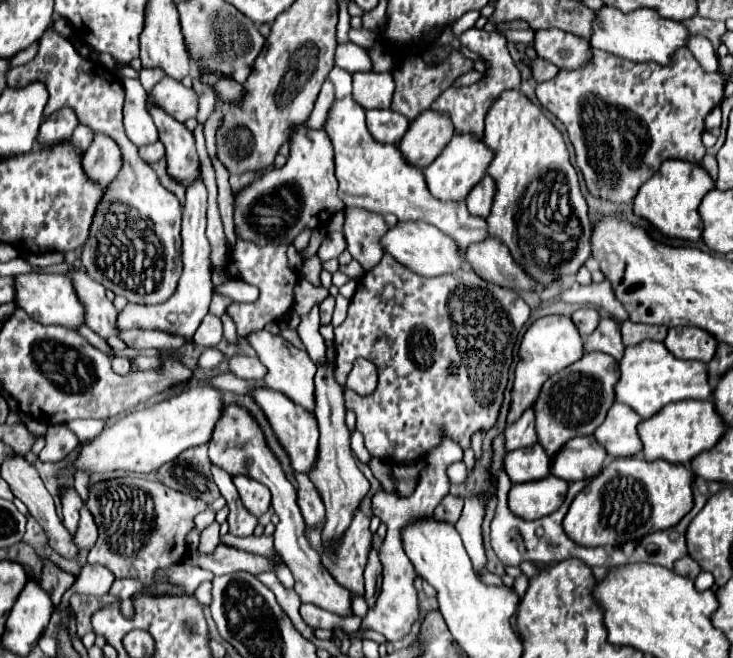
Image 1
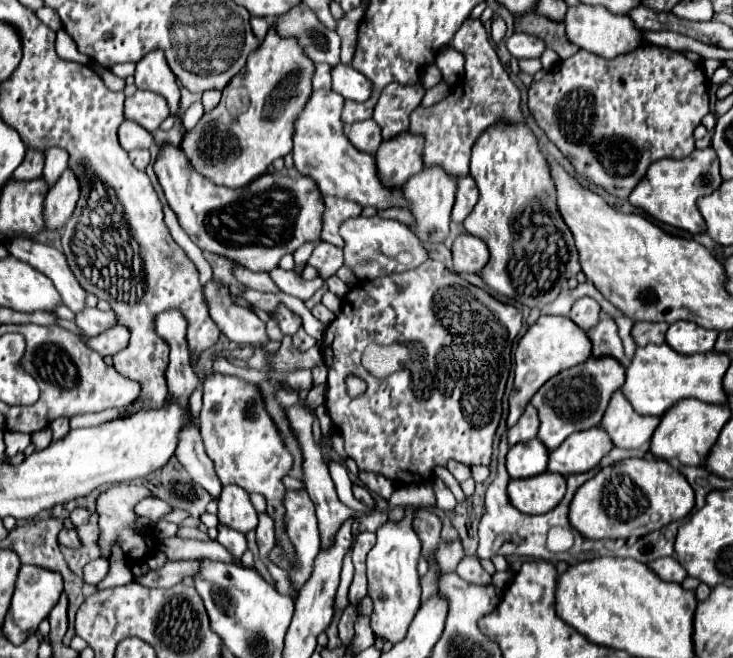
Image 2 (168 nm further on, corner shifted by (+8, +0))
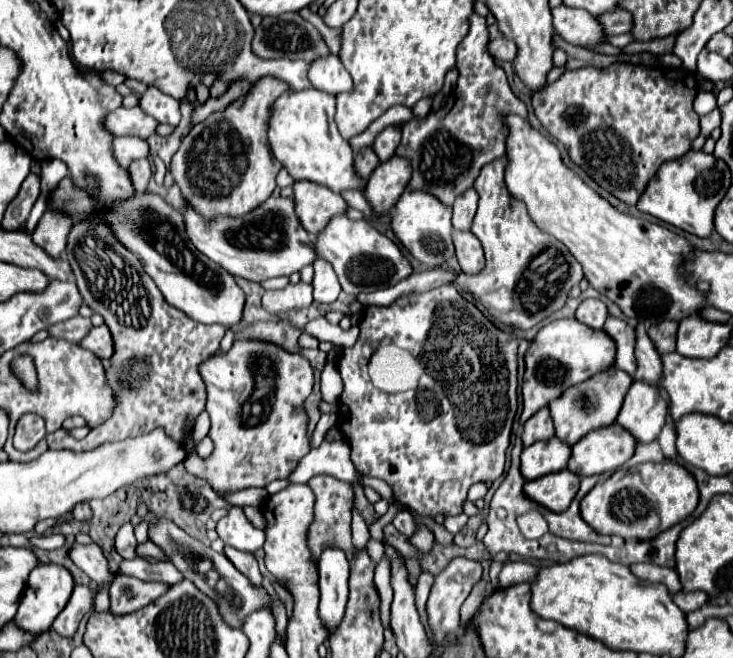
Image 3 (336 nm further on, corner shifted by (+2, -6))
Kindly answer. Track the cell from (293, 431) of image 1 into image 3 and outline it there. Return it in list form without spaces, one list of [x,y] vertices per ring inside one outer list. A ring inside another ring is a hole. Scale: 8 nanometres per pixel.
[[[325,548],[319,560],[319,620],[329,636],[339,628],[349,596],[349,564],[343,550]]]

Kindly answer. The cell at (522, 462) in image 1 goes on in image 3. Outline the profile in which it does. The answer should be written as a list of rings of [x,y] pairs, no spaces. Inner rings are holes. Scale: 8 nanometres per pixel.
[[[557,436],[551,440],[535,442],[521,452],[521,474],[527,480],[535,480],[539,476],[559,472],[567,466],[571,456],[571,446]]]

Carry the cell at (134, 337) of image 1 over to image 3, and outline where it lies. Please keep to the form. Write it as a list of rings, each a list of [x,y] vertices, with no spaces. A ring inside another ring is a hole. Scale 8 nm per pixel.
[[[103,324],[103,326],[95,326],[87,332],[87,336],[79,342],[81,348],[93,352],[95,356],[99,356],[101,360],[109,358],[111,352],[113,352],[113,344],[111,344],[111,332],[109,328]]]

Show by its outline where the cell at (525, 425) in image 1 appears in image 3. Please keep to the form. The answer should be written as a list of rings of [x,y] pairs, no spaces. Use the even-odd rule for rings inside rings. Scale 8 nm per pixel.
[[[543,408],[537,414],[533,414],[523,426],[523,444],[525,446],[531,446],[539,440],[549,440],[553,436],[555,436],[555,428],[553,428],[553,420],[549,416],[549,408]],[[525,438],[531,438],[531,440],[525,440]]]

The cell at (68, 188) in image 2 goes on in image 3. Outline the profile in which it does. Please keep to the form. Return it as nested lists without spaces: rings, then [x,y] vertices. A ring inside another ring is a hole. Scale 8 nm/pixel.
[[[45,212],[41,216],[37,228],[33,230],[31,238],[53,260],[59,260],[65,252],[65,244],[67,244],[67,236],[69,236],[71,226],[73,224],[67,220],[67,216],[59,216],[57,212]]]

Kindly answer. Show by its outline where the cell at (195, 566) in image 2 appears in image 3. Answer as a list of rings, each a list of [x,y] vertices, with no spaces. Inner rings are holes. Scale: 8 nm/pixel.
[[[117,576],[115,584],[109,588],[109,612],[111,614],[129,614],[141,610],[143,606],[157,600],[169,586],[161,582],[143,582],[137,578]]]

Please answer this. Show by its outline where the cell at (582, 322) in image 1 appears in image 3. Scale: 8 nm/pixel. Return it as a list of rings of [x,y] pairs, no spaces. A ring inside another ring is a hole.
[[[587,298],[579,304],[577,312],[575,312],[575,318],[595,330],[601,330],[605,320],[607,320],[607,306],[601,302],[601,300],[595,300],[595,298]]]

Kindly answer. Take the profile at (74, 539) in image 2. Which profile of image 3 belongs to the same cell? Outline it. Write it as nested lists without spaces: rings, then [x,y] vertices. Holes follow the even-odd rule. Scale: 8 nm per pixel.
[[[75,544],[71,548],[69,556],[99,586],[111,586],[111,582],[115,580],[115,574],[109,572],[107,560],[105,560],[105,556],[97,544],[89,544],[89,546]]]

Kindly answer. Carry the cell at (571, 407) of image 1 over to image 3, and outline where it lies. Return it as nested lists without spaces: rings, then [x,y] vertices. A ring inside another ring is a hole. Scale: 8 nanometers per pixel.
[[[601,372],[601,374],[593,376],[591,380],[577,384],[575,388],[567,388],[567,392],[563,392],[563,396],[559,400],[549,404],[557,438],[567,440],[567,444],[573,446],[585,434],[613,424],[621,410],[623,398],[625,398],[631,382],[633,380],[631,380],[631,376],[627,376],[627,372]]]

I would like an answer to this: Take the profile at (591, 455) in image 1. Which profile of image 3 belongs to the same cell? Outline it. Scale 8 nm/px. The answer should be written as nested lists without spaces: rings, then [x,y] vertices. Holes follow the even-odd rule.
[[[615,422],[583,436],[573,446],[567,468],[579,476],[603,474],[625,464],[635,454],[635,446],[633,434]]]

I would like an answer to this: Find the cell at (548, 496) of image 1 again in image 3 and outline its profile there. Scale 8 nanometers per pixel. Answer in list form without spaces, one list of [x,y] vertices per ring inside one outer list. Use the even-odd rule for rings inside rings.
[[[561,470],[525,482],[523,490],[531,500],[543,504],[545,508],[551,508],[553,512],[565,512],[579,490],[579,482],[581,478],[577,474]]]

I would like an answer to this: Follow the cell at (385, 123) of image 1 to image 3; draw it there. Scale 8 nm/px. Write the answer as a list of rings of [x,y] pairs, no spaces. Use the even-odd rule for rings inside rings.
[[[363,148],[363,150],[355,156],[355,164],[353,164],[353,168],[355,168],[355,174],[357,174],[359,178],[367,180],[367,178],[371,176],[371,172],[375,170],[377,164],[379,164],[379,160],[377,160],[373,148]]]

